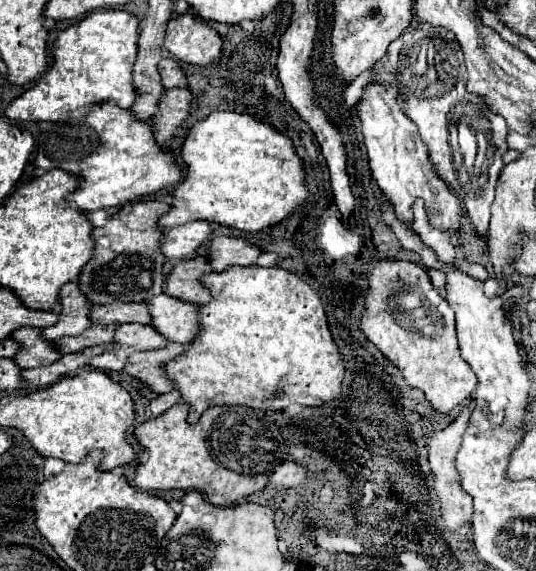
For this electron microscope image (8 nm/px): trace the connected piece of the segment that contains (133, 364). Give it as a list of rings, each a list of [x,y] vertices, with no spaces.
[[[169,343],[163,349],[133,353],[127,359],[123,373],[139,379],[153,393],[167,393],[167,391],[171,391],[171,381],[167,381],[167,377],[163,377],[163,365],[167,361],[171,361],[171,357],[177,357],[181,351],[183,351],[183,345]]]

